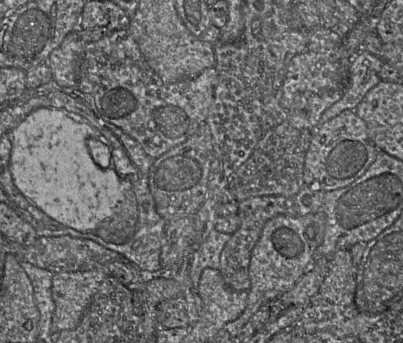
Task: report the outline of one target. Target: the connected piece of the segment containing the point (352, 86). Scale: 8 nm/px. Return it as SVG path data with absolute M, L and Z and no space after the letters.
M360 49L349 65L342 97L323 112L317 126L344 110L355 110L366 93L380 82L379 71L383 62L381 58L366 49Z

